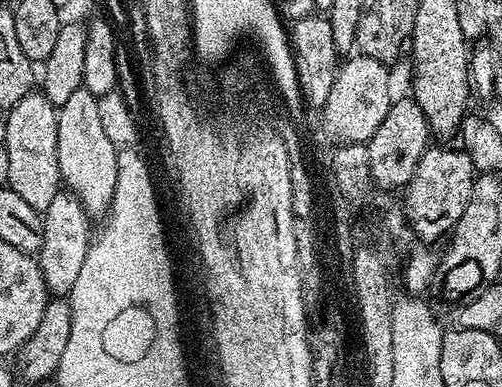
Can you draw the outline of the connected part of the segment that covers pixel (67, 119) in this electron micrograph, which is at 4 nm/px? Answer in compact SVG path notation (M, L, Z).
M79 87L77 93L69 96L65 105L58 107L59 124L57 125L57 161L59 162L59 178L62 186L81 201L88 215L92 217L106 216L113 201L113 189L117 187L117 157L119 151L113 141L105 134L105 128L101 126L101 113L99 112L99 100L89 93L87 87Z

